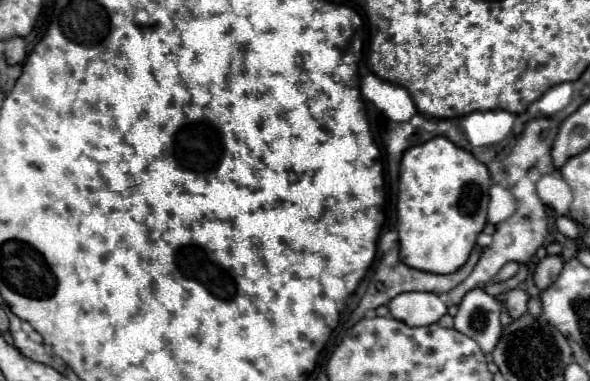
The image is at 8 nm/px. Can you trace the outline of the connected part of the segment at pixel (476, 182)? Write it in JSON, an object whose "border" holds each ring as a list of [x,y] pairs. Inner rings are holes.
{"border":[[[444,136],[408,148],[402,156],[398,184],[400,260],[424,272],[456,272],[456,268],[468,260],[486,224],[490,184],[492,180],[486,166]]]}

